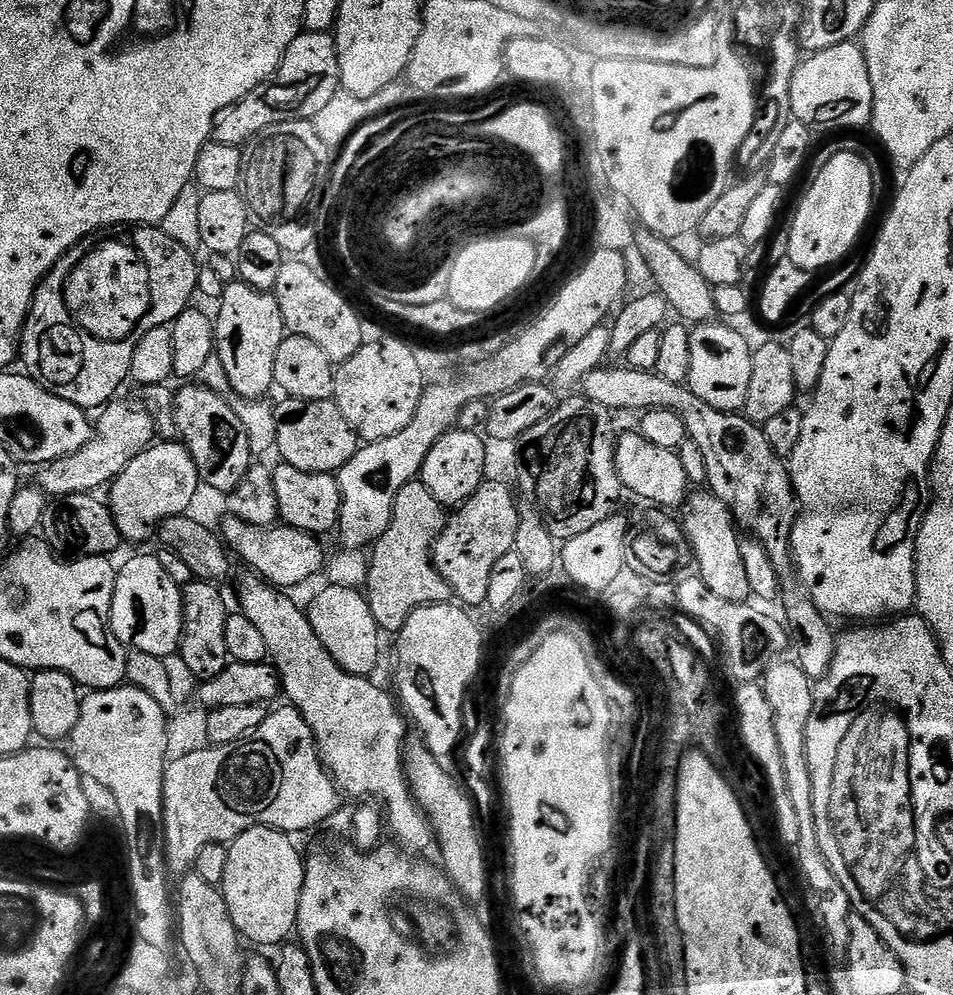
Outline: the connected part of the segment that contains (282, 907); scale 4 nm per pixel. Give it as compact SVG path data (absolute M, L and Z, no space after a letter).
M248 828L228 844L222 891L230 918L247 943L249 940L252 944L275 949L296 931L306 860L303 855L300 857L292 840L291 835L276 828Z

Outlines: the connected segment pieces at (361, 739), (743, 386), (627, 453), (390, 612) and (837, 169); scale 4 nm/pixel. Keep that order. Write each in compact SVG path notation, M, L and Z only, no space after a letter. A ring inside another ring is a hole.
M248 574L240 584L239 611L246 618L250 618L250 622L254 622L255 628L262 633L262 639L266 641L268 660L280 675L283 695L288 695L287 703L299 710L304 721L310 726L324 767L331 772L341 793L348 795L349 792L352 796L364 796L360 798L371 798L379 802L386 809L386 828L391 835L392 832L396 835L395 843L409 853L424 854L424 851L434 844L432 825L412 797L412 787L408 785L408 777L404 775L405 717L397 701L393 697L392 701L378 685L371 684L373 681L369 677L355 676L342 670L342 666L338 666L338 662L330 658L330 654L314 634L305 609L299 608L288 596L291 595L285 594L279 588L273 588L259 576Z
M709 322L691 329L690 374L686 383L689 390L698 394L702 402L714 406L714 410L739 413L750 390L750 366L754 348L748 345L742 333L732 329L735 327L724 322L716 323Z
M632 430L617 439L616 469L621 489L625 493L633 492L634 495L641 496L642 499L649 500L652 504L679 509L689 495L690 485L686 478L686 470L682 470L679 451L654 446L654 442L641 436L639 431Z
M419 478L398 490L398 498L394 498L390 526L386 526L379 540L371 545L368 561L366 595L370 614L374 614L374 622L380 627L381 633L399 634L410 614L414 614L414 610L424 608L428 604L446 604L453 599L452 587L444 581L442 574L432 563L432 550L436 547L436 540L442 534L445 523L444 505L438 502L438 498L434 498L434 494L430 494L430 490L426 490Z
M843 152L829 156L823 162L820 173L805 190L788 232L786 258L809 274L838 263L855 246L874 203L870 166L866 166L862 156Z

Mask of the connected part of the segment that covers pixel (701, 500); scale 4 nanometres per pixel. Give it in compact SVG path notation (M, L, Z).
M696 490L687 497L683 512L684 533L692 547L695 567L700 567L700 579L711 592L718 594L718 598L726 598L726 602L745 603L752 596L752 591L750 578L746 578L746 569L742 567L741 537L736 536L738 528L733 521L732 511L711 491Z

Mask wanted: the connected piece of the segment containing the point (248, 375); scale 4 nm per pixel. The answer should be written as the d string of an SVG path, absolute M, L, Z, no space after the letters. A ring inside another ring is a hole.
M235 282L231 284L225 284L224 293L222 298L218 302L218 307L220 308L217 312L214 312L214 323L216 325L216 351L215 356L222 362L222 370L226 370L226 378L230 382L232 387L232 392L235 393L239 399L242 400L263 400L269 394L268 391L273 391L276 379L274 378L274 358L278 355L278 346L282 346L286 335L286 329L284 323L282 322L282 310L278 310L278 302L276 301L275 295L270 292L263 292L262 290L254 290L254 286L245 284L243 282Z

